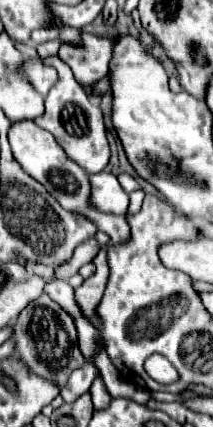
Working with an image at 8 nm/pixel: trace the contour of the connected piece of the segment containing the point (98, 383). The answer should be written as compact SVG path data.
M97 378L95 382L93 382L93 386L91 386L91 400L93 400L93 406L97 408L97 410L101 410L101 408L105 408L109 402L111 402L111 396L107 394L107 390L105 390L105 386L103 386L103 380L101 378Z

